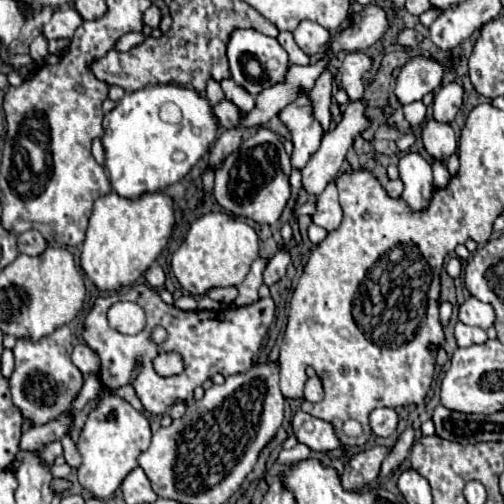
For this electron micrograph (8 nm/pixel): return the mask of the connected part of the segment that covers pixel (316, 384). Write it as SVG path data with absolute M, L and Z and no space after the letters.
M317 377L309 379L305 383L305 393L303 393L303 399L311 401L311 403L317 403L323 399L323 387L321 387L321 381Z

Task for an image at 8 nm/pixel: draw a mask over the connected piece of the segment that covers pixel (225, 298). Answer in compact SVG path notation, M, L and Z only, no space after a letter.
M213 287L211 291L207 291L207 295L219 303L231 305L237 297L237 287Z

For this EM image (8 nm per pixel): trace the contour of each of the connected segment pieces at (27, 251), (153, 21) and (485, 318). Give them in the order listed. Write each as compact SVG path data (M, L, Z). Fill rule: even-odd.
M31 229L31 231L25 231L25 233L21 233L21 235L17 237L17 249L19 249L19 253L23 253L23 255L37 257L37 255L41 255L41 253L47 249L47 243L45 243L45 239L41 237L39 231Z
M151 5L145 13L143 13L143 23L149 25L149 27L159 27L159 21L161 21L161 11L157 5Z
M469 297L461 307L459 307L459 321L465 325L475 325L481 329L489 329L495 323L495 311L489 303L483 303L475 297Z

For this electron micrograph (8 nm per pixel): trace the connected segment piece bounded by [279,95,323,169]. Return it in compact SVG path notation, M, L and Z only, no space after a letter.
M299 95L291 105L287 105L279 113L279 117L291 131L291 141L293 141L291 165L293 169L303 169L309 157L319 149L319 143L323 137L323 129L311 117L309 97Z

